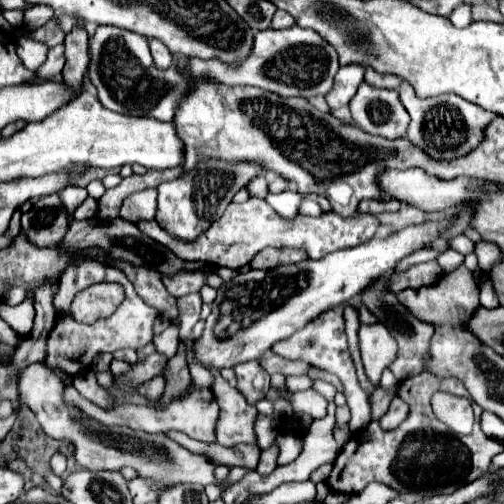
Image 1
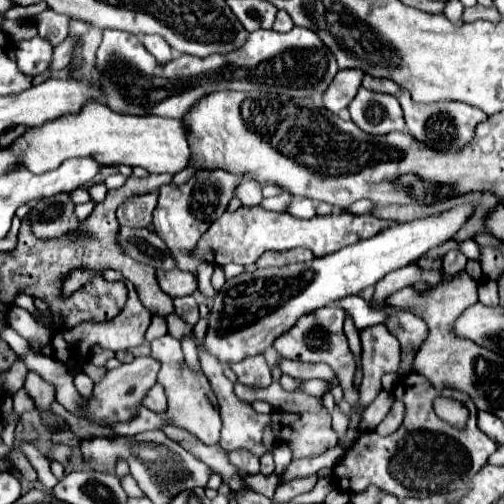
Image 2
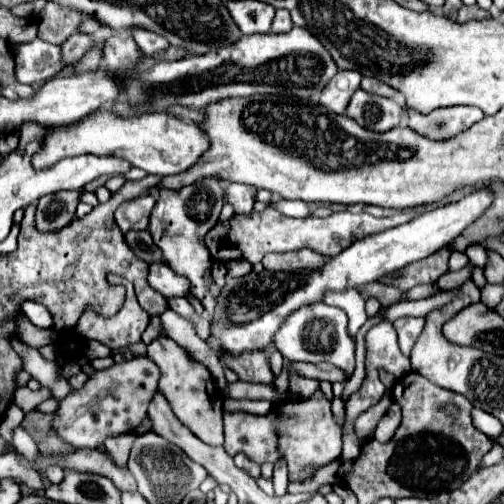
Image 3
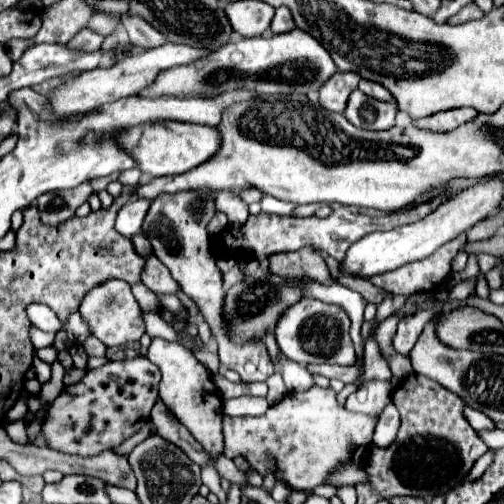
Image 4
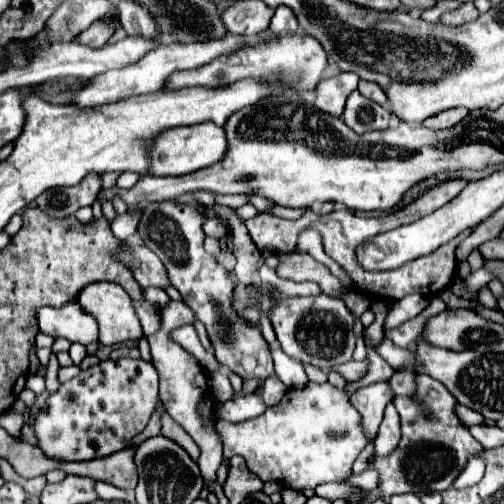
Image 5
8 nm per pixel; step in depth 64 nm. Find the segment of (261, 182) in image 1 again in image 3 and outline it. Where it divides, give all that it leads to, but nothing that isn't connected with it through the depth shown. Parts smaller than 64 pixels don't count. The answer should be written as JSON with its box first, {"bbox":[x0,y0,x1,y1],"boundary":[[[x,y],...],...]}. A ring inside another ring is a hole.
{"bbox":[224,184,256,214],"boundary":[[[228,184],[224,198],[234,206],[236,214],[248,214],[256,202],[256,188],[244,184]]]}

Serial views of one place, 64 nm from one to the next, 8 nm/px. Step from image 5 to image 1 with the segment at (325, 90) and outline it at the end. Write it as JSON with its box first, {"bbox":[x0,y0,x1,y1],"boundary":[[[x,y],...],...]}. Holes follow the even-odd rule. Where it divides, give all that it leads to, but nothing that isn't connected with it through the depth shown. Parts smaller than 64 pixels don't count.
{"bbox":[326,64,366,110],"boundary":[[[346,64],[340,68],[334,80],[334,88],[326,96],[326,102],[332,110],[338,110],[340,106],[346,106],[352,100],[358,84],[364,80],[364,72],[366,68],[360,64]]]}

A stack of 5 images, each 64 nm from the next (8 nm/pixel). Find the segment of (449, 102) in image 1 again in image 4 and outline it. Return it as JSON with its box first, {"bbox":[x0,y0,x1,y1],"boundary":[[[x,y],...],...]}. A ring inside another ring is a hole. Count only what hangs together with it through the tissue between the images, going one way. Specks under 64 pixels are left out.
{"bbox":[418,108,470,132],"boundary":[[[452,108],[452,110],[444,110],[438,114],[432,114],[428,118],[420,118],[418,126],[422,130],[432,130],[432,132],[452,132],[454,128],[470,122],[470,108]]]}

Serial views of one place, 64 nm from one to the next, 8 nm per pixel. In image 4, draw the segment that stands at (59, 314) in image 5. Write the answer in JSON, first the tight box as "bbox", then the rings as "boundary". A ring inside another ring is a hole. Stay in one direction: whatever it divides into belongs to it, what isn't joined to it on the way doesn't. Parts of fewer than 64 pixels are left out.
{"bbox":[26,304,90,344],"boundary":[[[30,304],[30,306],[26,308],[26,312],[28,312],[30,322],[32,322],[36,328],[44,330],[44,332],[58,332],[58,330],[62,328],[62,324],[58,322],[56,314],[54,314],[48,306],[44,306],[44,304]],[[78,312],[68,318],[68,322],[66,322],[66,332],[68,332],[68,338],[70,338],[72,342],[78,342],[78,344],[82,344],[82,342],[90,336],[88,326],[80,320],[80,314],[78,314]]]}

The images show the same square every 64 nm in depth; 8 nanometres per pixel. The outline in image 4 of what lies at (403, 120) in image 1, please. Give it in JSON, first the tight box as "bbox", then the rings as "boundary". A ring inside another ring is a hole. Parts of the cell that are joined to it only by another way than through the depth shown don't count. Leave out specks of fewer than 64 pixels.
{"bbox":[344,90,398,130],"boundary":[[[354,90],[350,94],[344,116],[356,124],[356,128],[364,130],[388,130],[396,122],[398,106],[396,102],[382,102],[376,98],[368,98],[364,92]]]}

